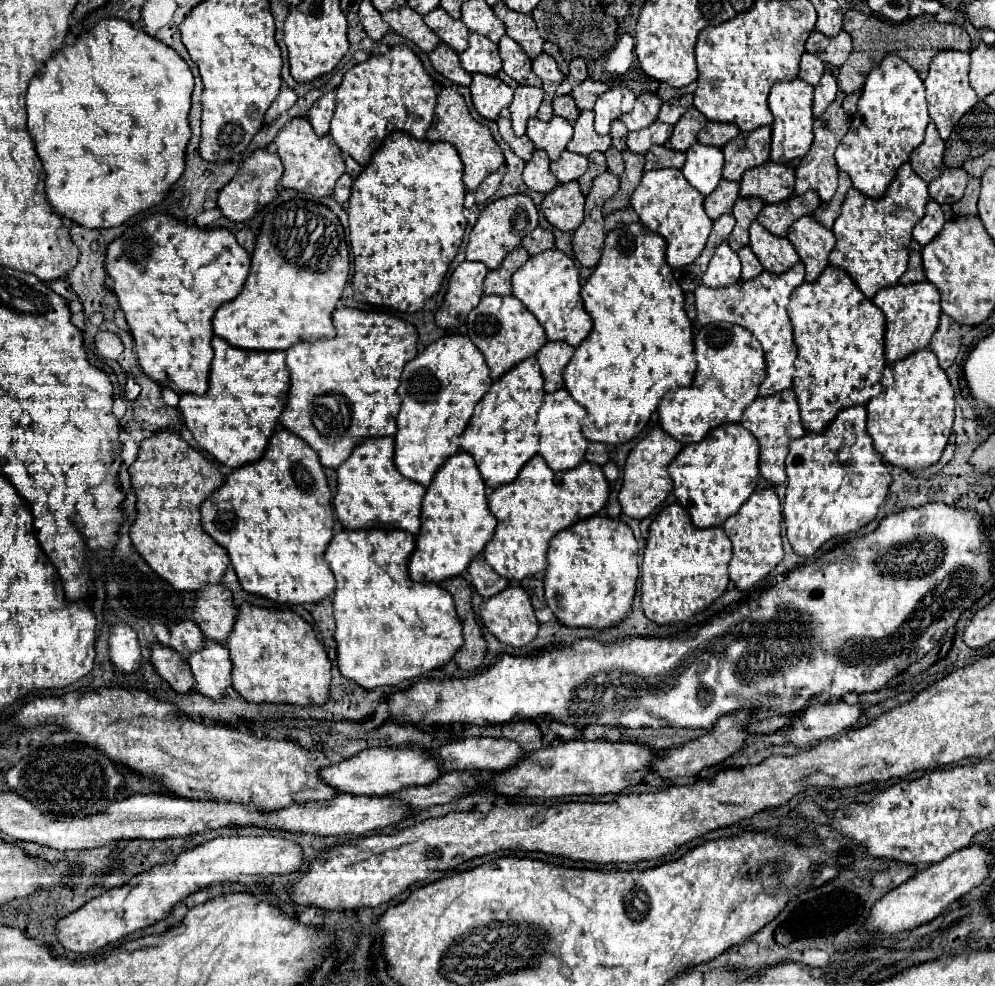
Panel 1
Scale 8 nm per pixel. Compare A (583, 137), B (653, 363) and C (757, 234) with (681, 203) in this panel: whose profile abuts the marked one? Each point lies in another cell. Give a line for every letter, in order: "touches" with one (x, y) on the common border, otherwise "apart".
A: apart
B: touches (664, 241)
C: apart

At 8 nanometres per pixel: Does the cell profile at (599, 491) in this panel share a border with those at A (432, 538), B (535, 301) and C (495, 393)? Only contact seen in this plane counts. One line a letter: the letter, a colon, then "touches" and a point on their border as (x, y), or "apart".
A: touches (495, 525)
B: apart
C: touches (518, 472)

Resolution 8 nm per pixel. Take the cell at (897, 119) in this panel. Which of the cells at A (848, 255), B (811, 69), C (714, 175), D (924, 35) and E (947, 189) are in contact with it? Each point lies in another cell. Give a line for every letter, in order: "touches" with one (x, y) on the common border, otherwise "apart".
A: touches (886, 188)
B: apart
C: apart
D: touches (902, 59)
E: apart

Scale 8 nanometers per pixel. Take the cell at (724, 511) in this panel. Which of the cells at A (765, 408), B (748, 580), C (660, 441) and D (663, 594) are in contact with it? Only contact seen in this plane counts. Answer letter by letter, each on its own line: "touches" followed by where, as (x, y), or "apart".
A: touches (758, 443)
B: touches (739, 509)
C: touches (668, 470)
D: touches (691, 518)

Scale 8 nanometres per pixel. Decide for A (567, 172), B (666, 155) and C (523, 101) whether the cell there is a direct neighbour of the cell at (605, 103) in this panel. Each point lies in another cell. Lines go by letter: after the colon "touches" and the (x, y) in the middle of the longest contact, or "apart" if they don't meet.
A: apart
B: apart
C: apart

